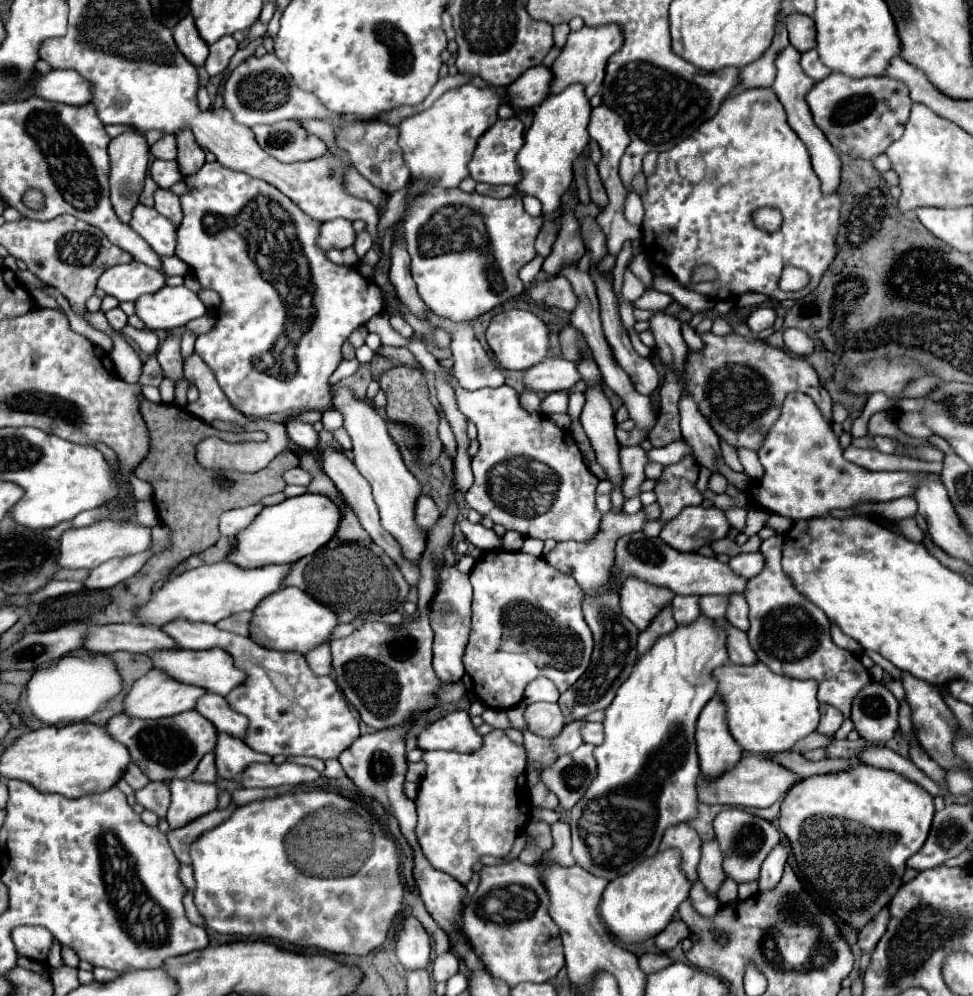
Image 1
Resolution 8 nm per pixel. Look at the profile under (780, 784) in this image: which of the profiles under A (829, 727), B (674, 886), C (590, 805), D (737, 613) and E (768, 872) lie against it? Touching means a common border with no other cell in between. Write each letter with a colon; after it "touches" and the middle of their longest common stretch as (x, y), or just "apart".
A: apart
B: apart
C: touches (697, 790)
D: apart
E: apart

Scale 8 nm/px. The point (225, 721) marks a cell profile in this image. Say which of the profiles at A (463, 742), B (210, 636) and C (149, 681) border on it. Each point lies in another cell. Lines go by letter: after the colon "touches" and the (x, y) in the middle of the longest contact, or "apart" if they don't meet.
A: apart
B: touches (240, 714)
C: touches (198, 699)

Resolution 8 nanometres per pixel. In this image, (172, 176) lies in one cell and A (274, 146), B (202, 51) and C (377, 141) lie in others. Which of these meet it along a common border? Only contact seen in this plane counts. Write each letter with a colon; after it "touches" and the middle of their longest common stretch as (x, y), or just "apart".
A: apart
B: apart
C: apart

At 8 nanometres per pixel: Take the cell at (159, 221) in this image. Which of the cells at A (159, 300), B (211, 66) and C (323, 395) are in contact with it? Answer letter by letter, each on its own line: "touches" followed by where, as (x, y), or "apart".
A: apart
B: apart
C: touches (176, 240)

